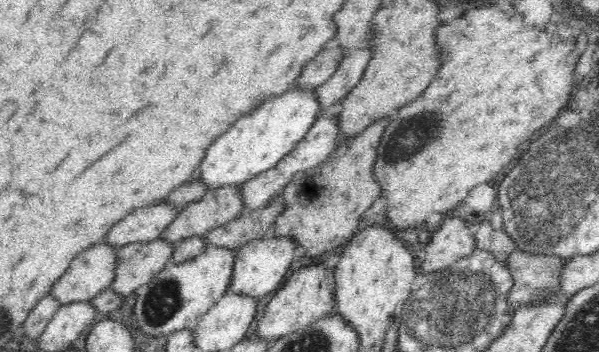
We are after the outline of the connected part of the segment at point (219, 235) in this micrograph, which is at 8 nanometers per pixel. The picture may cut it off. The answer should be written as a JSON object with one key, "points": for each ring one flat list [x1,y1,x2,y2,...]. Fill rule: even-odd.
{"points":[[280,198,271,200,267,208,243,212,231,222,211,229,203,236,205,246,216,246,236,251,251,240,264,239,270,235,272,224,282,211]]}

